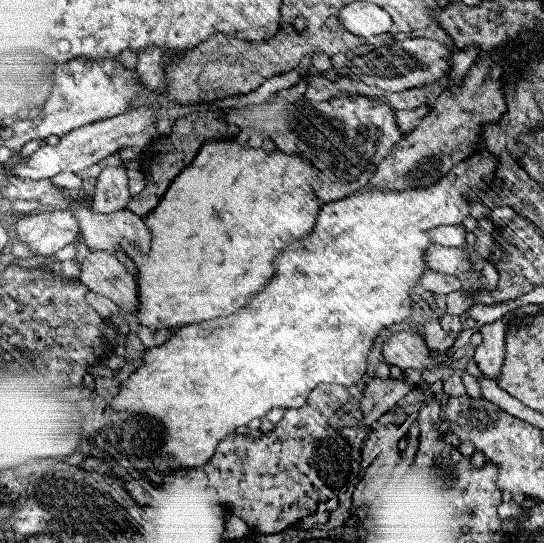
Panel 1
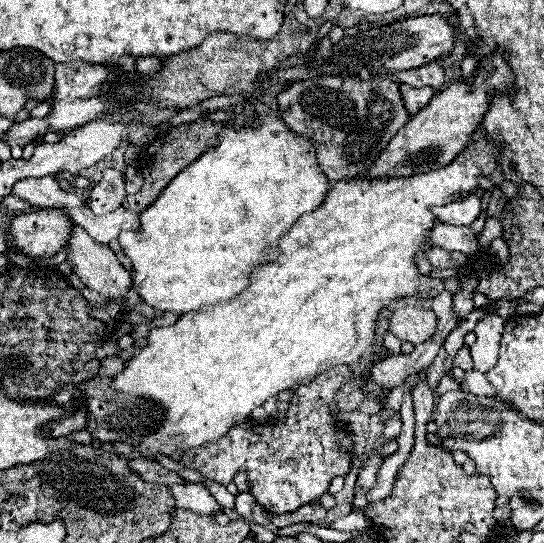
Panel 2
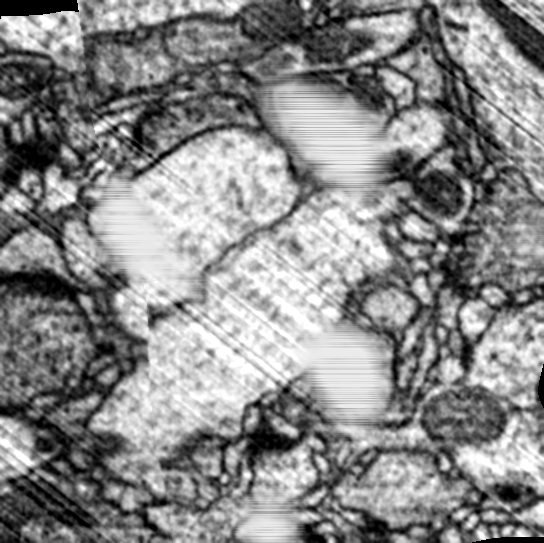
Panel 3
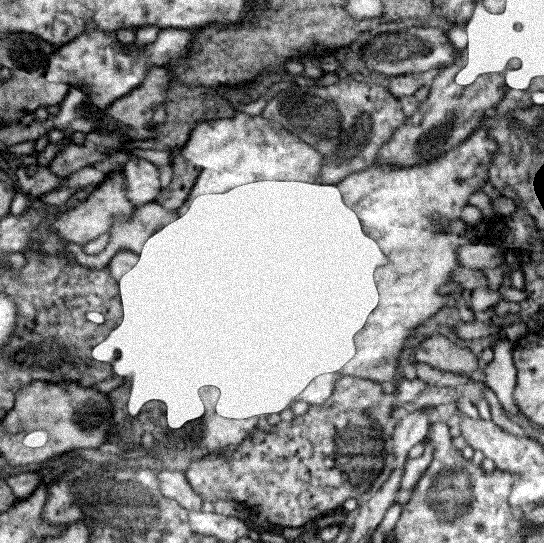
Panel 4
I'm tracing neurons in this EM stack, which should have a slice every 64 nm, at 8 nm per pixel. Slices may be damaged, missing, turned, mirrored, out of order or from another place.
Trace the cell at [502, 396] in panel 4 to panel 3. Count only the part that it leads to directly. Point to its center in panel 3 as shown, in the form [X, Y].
[475, 314]

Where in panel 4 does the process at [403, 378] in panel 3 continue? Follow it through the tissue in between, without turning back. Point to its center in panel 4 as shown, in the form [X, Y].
[460, 516]

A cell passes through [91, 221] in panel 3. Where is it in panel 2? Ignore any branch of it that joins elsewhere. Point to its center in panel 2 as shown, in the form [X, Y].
[109, 194]

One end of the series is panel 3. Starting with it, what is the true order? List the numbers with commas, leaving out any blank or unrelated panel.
3, 2, 1, 4

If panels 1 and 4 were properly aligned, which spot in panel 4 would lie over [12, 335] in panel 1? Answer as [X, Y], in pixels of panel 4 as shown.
[35, 328]

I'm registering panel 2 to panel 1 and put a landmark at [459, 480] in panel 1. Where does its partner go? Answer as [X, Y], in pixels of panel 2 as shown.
[457, 481]

